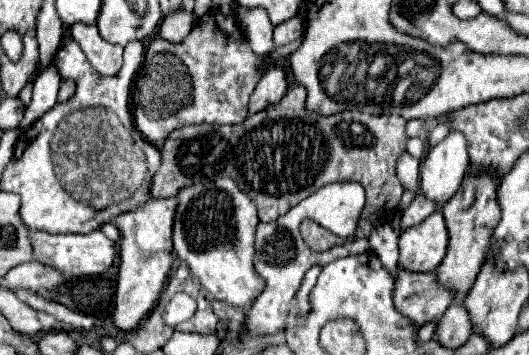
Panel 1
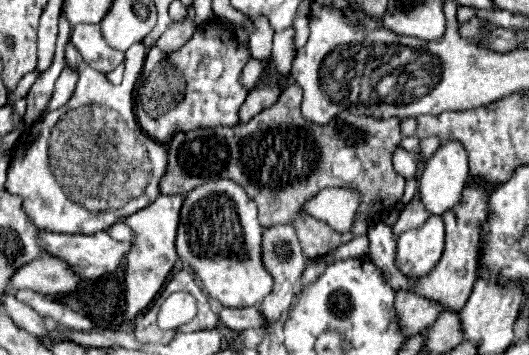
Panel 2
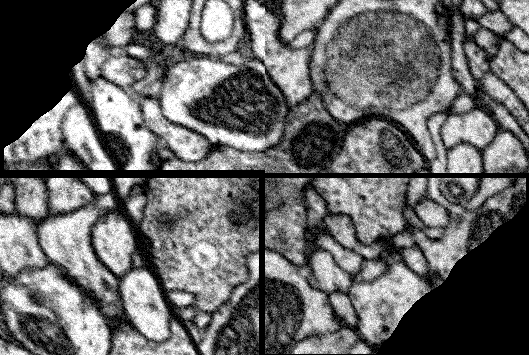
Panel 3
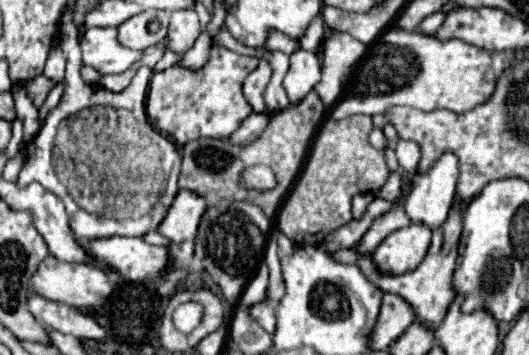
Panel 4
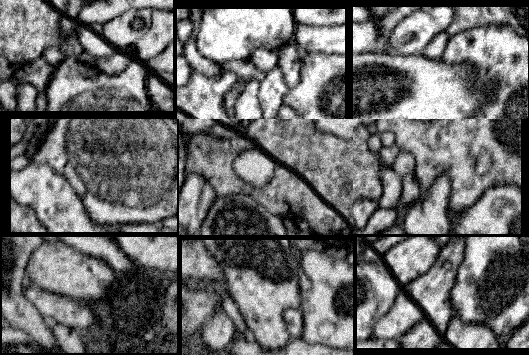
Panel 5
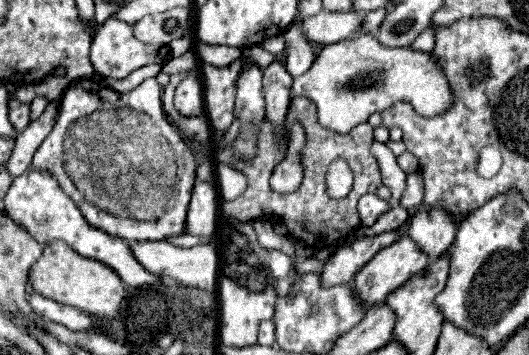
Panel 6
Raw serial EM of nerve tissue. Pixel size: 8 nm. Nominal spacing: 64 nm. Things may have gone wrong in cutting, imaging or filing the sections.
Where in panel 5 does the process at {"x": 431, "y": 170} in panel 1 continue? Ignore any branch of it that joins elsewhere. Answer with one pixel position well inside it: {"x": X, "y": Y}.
{"x": 427, "y": 221}

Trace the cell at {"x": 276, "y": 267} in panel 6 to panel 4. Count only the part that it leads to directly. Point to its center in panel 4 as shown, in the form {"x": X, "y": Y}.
{"x": 330, "y": 306}

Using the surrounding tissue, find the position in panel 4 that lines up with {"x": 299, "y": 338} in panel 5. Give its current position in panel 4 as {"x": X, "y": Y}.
{"x": 276, "y": 340}

